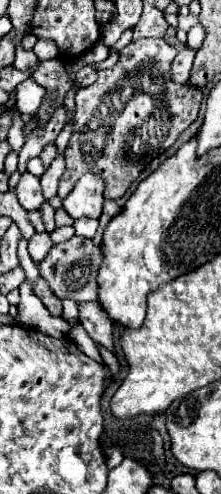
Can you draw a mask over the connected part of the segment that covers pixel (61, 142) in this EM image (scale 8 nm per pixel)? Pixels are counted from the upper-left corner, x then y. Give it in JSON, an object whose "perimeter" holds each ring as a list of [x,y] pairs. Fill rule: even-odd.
{"perimeter":[[[70,120],[55,140],[55,144],[57,146],[57,155],[64,153],[65,148],[67,147],[67,144],[71,137],[72,131],[73,131],[73,121]]]}

